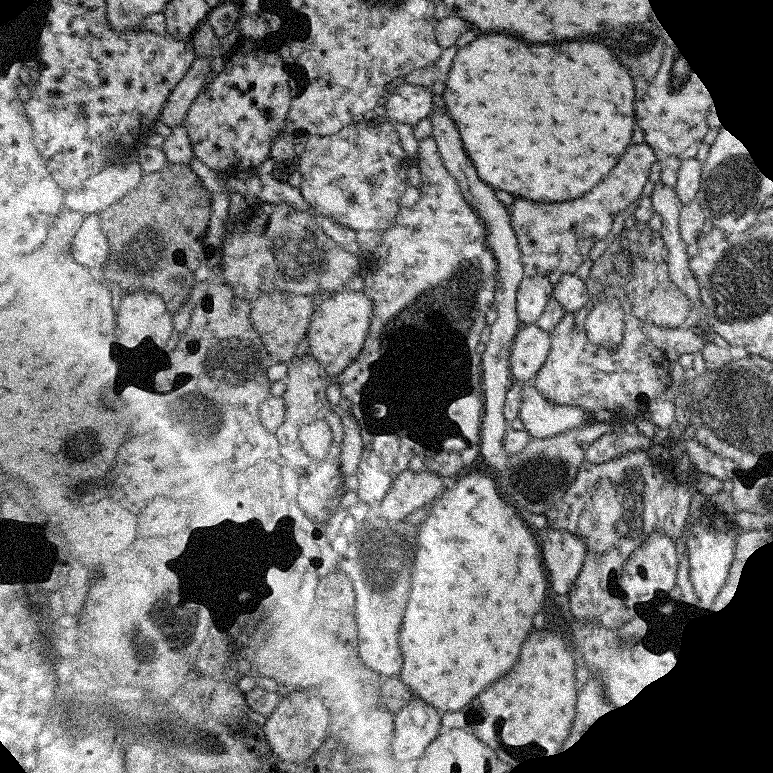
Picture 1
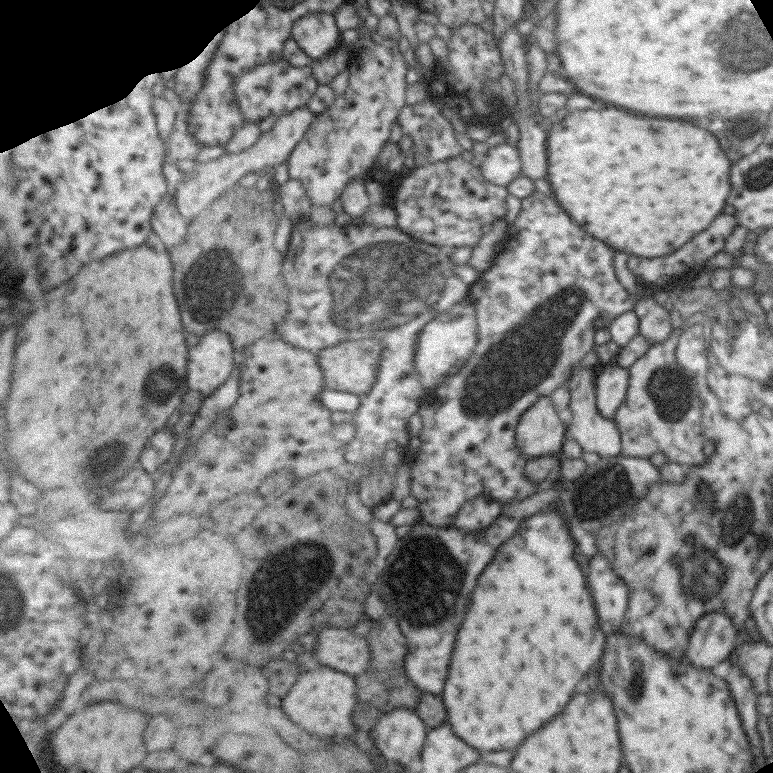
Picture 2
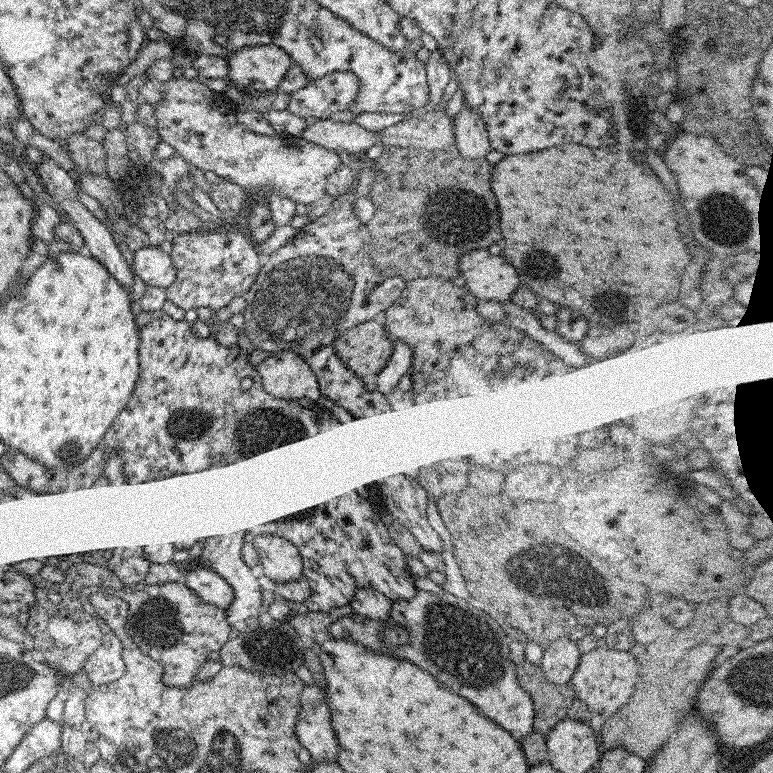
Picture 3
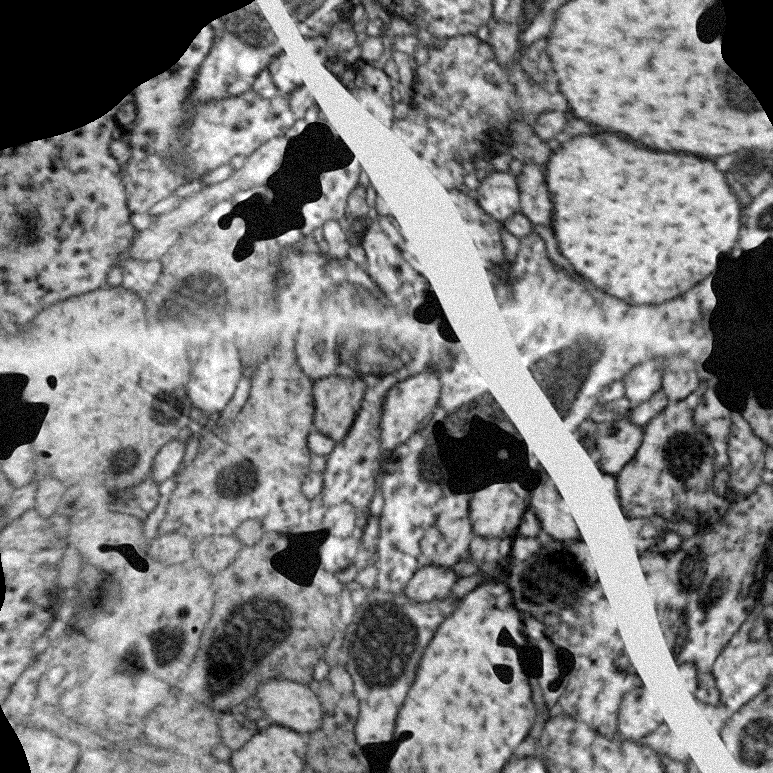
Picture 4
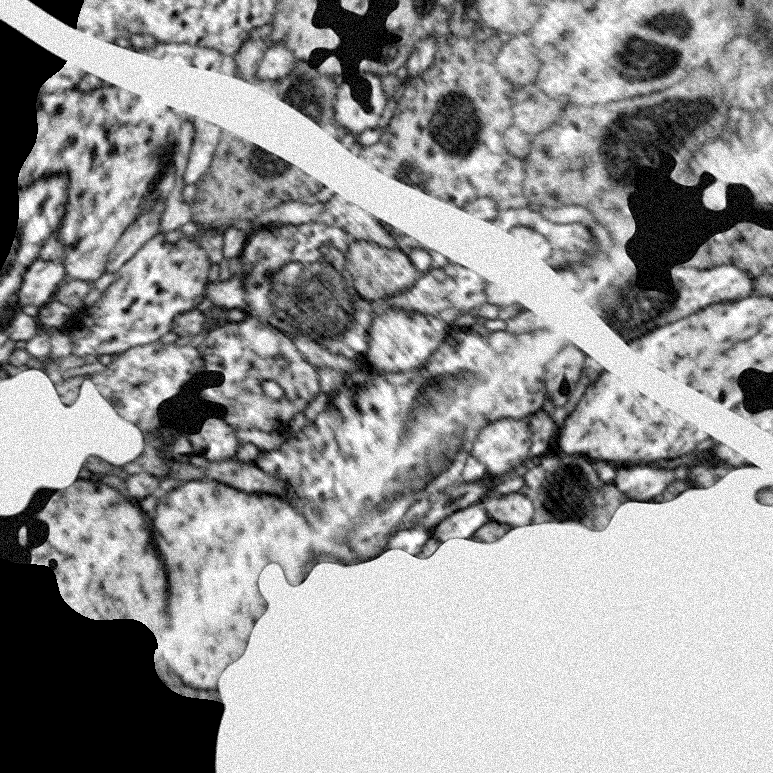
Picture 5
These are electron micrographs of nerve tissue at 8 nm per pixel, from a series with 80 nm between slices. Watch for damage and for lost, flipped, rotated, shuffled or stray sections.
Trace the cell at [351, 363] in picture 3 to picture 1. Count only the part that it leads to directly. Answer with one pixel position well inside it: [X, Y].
[282, 319]

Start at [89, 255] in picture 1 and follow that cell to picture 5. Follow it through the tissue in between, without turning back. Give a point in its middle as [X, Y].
[276, 65]

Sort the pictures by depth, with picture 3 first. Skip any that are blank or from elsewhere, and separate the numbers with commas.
3, 2, 4, 5, 1

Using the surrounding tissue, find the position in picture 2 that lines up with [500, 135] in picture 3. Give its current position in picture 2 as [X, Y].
[140, 222]

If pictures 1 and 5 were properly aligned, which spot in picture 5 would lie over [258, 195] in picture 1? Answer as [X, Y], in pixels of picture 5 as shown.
[236, 280]

